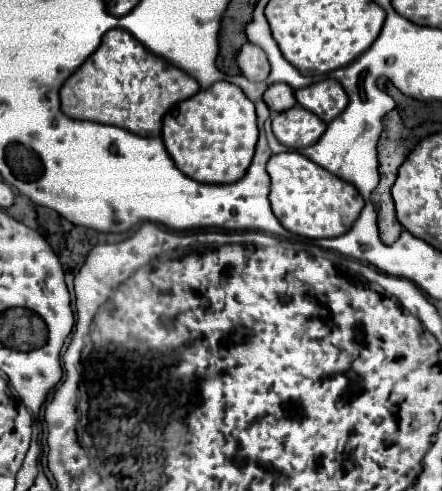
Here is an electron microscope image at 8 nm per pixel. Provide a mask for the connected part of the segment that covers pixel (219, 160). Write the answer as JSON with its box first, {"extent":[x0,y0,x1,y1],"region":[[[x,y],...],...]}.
{"extent":[161,82,257,184],"region":[[[215,82],[207,90],[175,104],[163,118],[161,138],[177,168],[197,182],[231,184],[249,168],[257,144],[257,118],[253,102],[231,82]]]}

